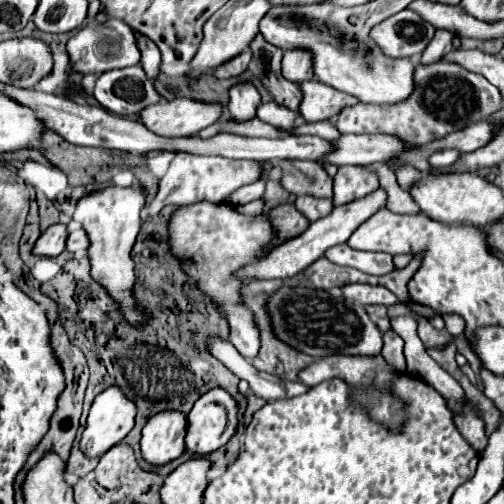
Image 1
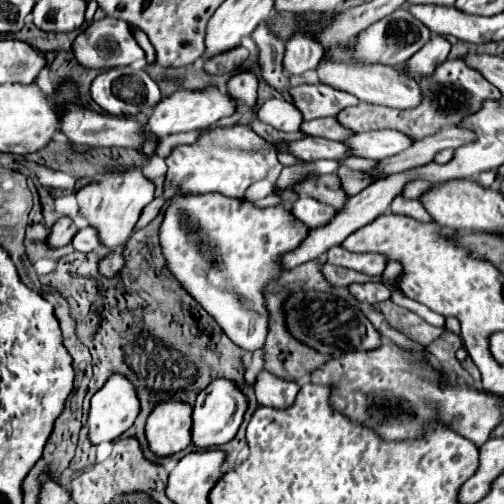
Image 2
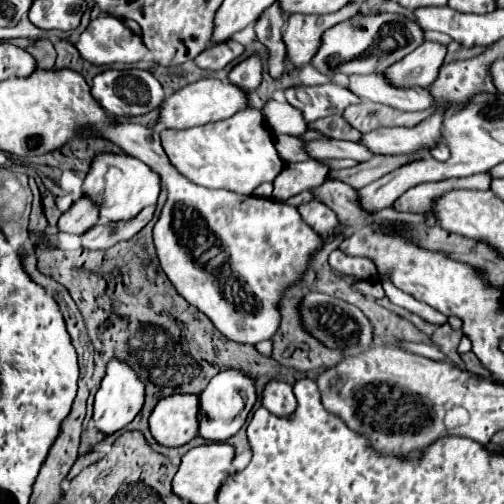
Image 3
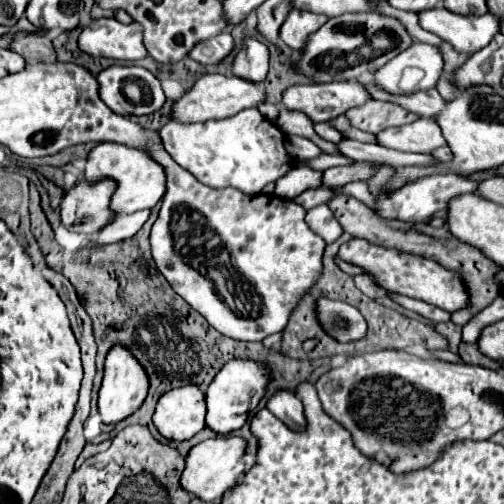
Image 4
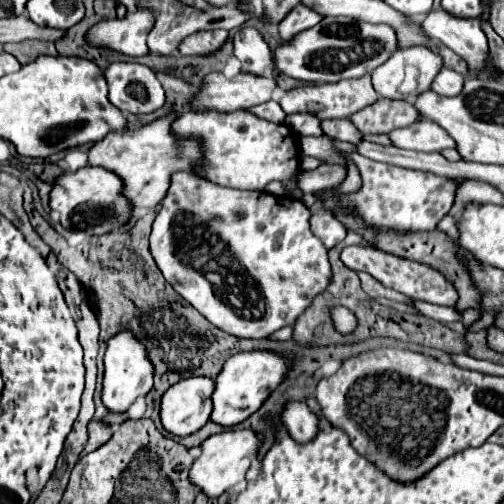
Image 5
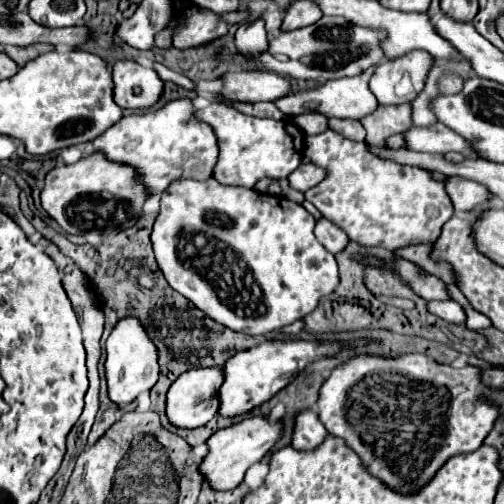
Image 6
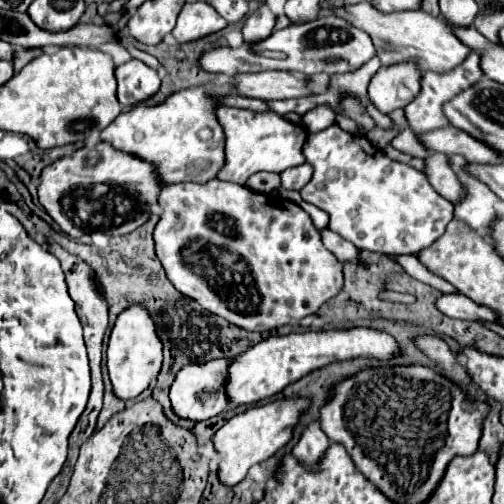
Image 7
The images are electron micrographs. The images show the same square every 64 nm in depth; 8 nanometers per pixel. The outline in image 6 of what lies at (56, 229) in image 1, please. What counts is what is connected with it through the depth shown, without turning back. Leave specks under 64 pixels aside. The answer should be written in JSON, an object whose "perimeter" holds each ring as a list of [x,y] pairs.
{"perimeter":[[[92,154],[70,166],[56,166],[48,172],[42,190],[44,210],[64,228],[68,234],[84,234],[96,230],[100,234],[116,234],[136,224],[142,212],[142,204],[148,198],[144,186],[138,184],[132,168],[116,162],[108,162],[100,154]]]}

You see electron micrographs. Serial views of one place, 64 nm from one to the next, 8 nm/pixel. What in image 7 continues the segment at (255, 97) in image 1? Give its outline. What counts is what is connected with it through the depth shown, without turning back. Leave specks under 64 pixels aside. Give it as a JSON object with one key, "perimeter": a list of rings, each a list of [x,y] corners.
{"perimeter":[[[262,6],[258,12],[254,12],[242,26],[242,38],[246,44],[256,44],[256,40],[266,40],[272,34],[276,16],[268,12],[266,6]]]}

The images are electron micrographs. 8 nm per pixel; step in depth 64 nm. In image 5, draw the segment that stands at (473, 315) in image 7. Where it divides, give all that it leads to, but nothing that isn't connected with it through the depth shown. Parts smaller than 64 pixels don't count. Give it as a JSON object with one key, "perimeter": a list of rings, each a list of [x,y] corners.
{"perimeter":[[[412,300],[412,306],[420,312],[420,314],[424,314],[424,316],[428,316],[428,318],[432,318],[432,320],[438,320],[438,322],[456,322],[456,320],[460,320],[460,314],[454,310],[454,308],[446,308],[446,306],[436,306],[436,304],[430,304],[430,302],[420,302],[420,300]]]}

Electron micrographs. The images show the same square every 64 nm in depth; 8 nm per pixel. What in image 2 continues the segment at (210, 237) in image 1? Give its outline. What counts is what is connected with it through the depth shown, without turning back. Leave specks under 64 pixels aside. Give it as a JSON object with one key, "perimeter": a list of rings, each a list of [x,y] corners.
{"perimeter":[[[220,194],[176,196],[160,228],[160,244],[170,272],[190,296],[222,326],[242,350],[262,348],[268,330],[264,286],[280,276],[280,254],[296,248],[308,226],[286,208],[254,208],[252,202]]]}

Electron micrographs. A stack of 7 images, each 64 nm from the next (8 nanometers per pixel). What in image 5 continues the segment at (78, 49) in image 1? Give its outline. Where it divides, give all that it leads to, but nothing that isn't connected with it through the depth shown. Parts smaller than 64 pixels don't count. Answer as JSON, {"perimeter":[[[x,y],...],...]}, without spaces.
{"perimeter":[[[140,10],[134,14],[128,14],[124,20],[100,20],[94,24],[84,40],[92,48],[108,48],[132,58],[148,54],[146,36],[152,30],[154,14]]]}

